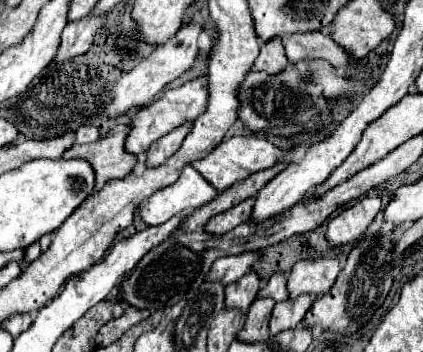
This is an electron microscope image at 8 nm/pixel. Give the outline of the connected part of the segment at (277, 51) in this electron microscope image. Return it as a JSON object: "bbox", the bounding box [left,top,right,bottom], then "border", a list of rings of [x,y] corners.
{"bbox":[253,37,289,73],"border":[[[273,37],[271,41],[267,41],[261,47],[259,57],[255,59],[253,69],[255,71],[265,71],[265,73],[279,73],[289,65],[285,49],[283,49],[283,41],[281,37]]]}

